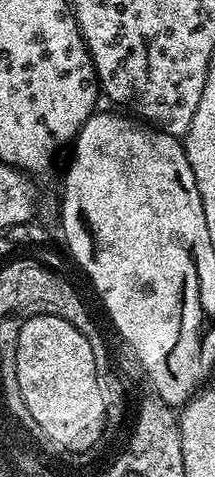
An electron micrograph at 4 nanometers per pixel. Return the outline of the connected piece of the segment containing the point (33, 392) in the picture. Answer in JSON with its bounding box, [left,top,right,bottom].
[17,314,106,454]

